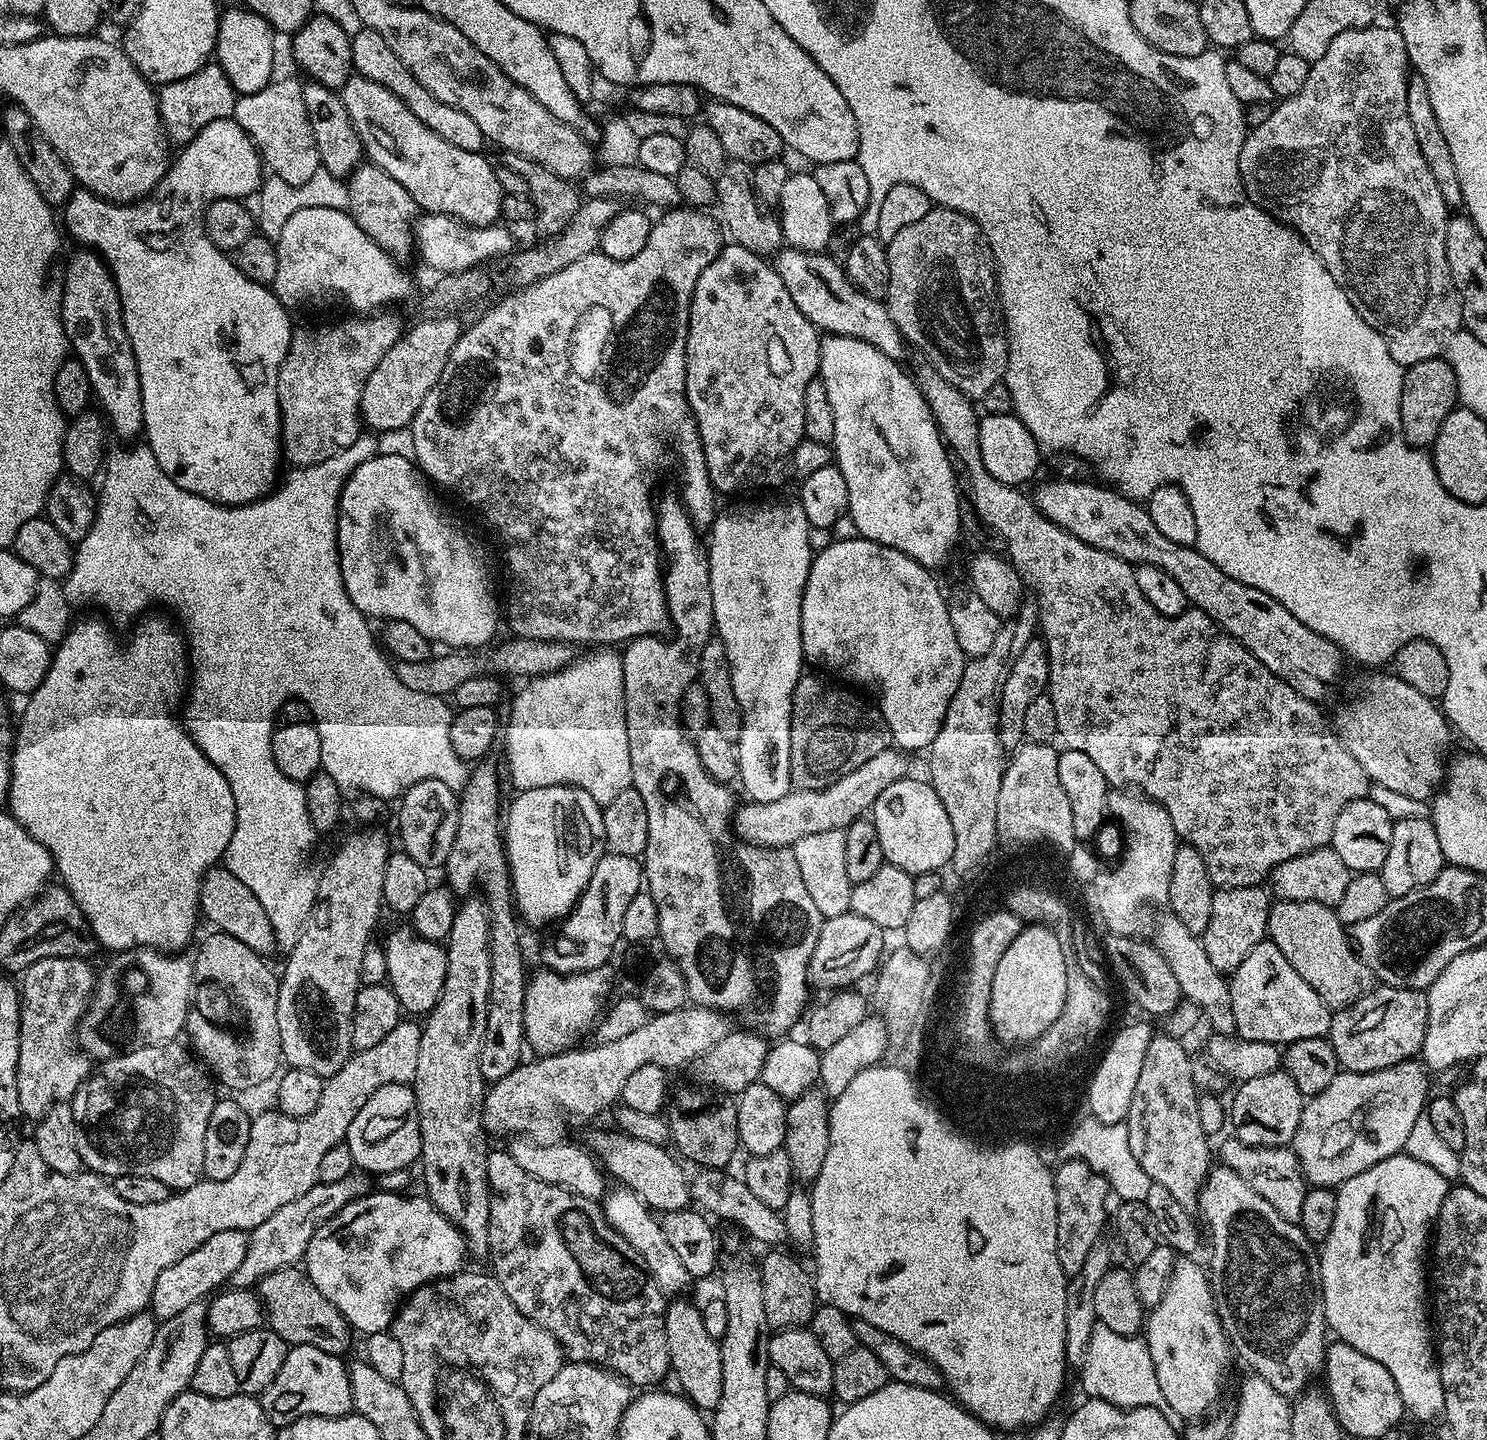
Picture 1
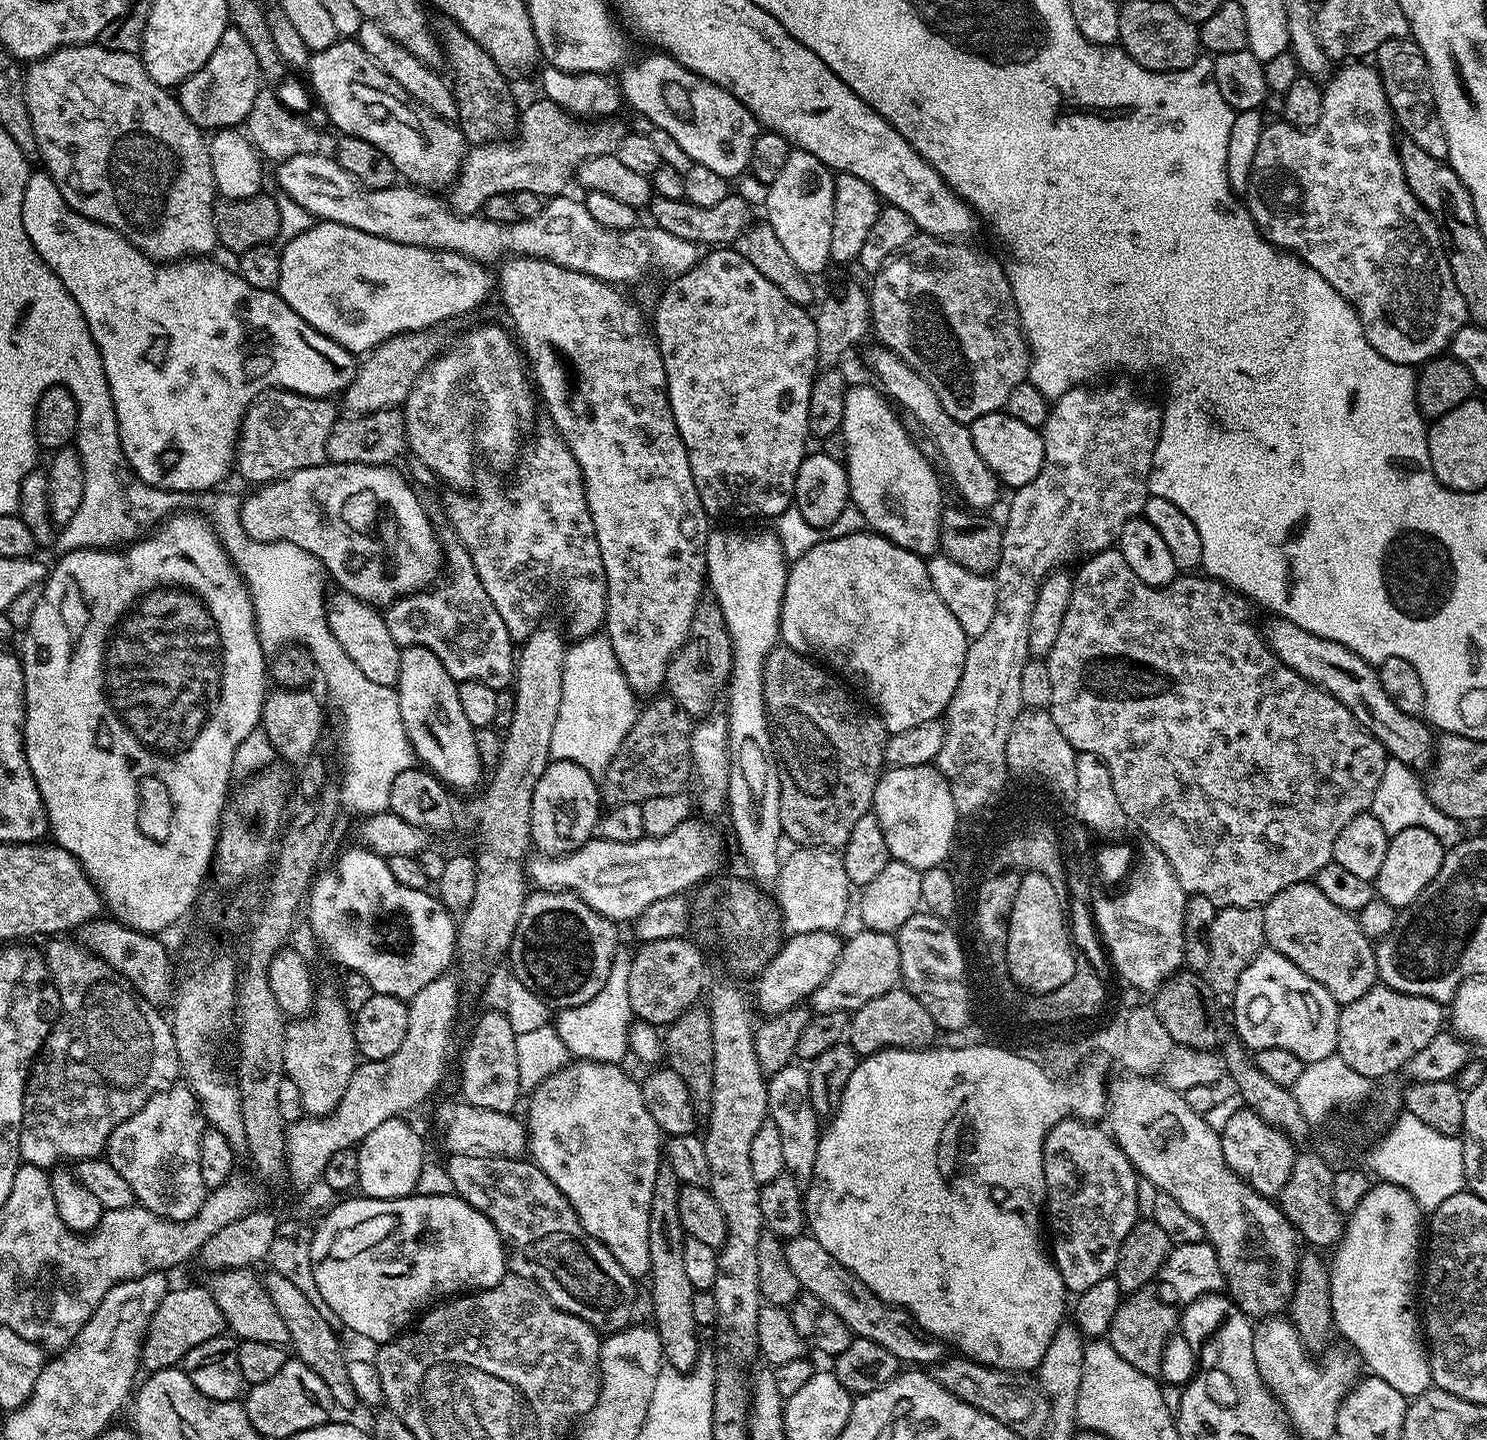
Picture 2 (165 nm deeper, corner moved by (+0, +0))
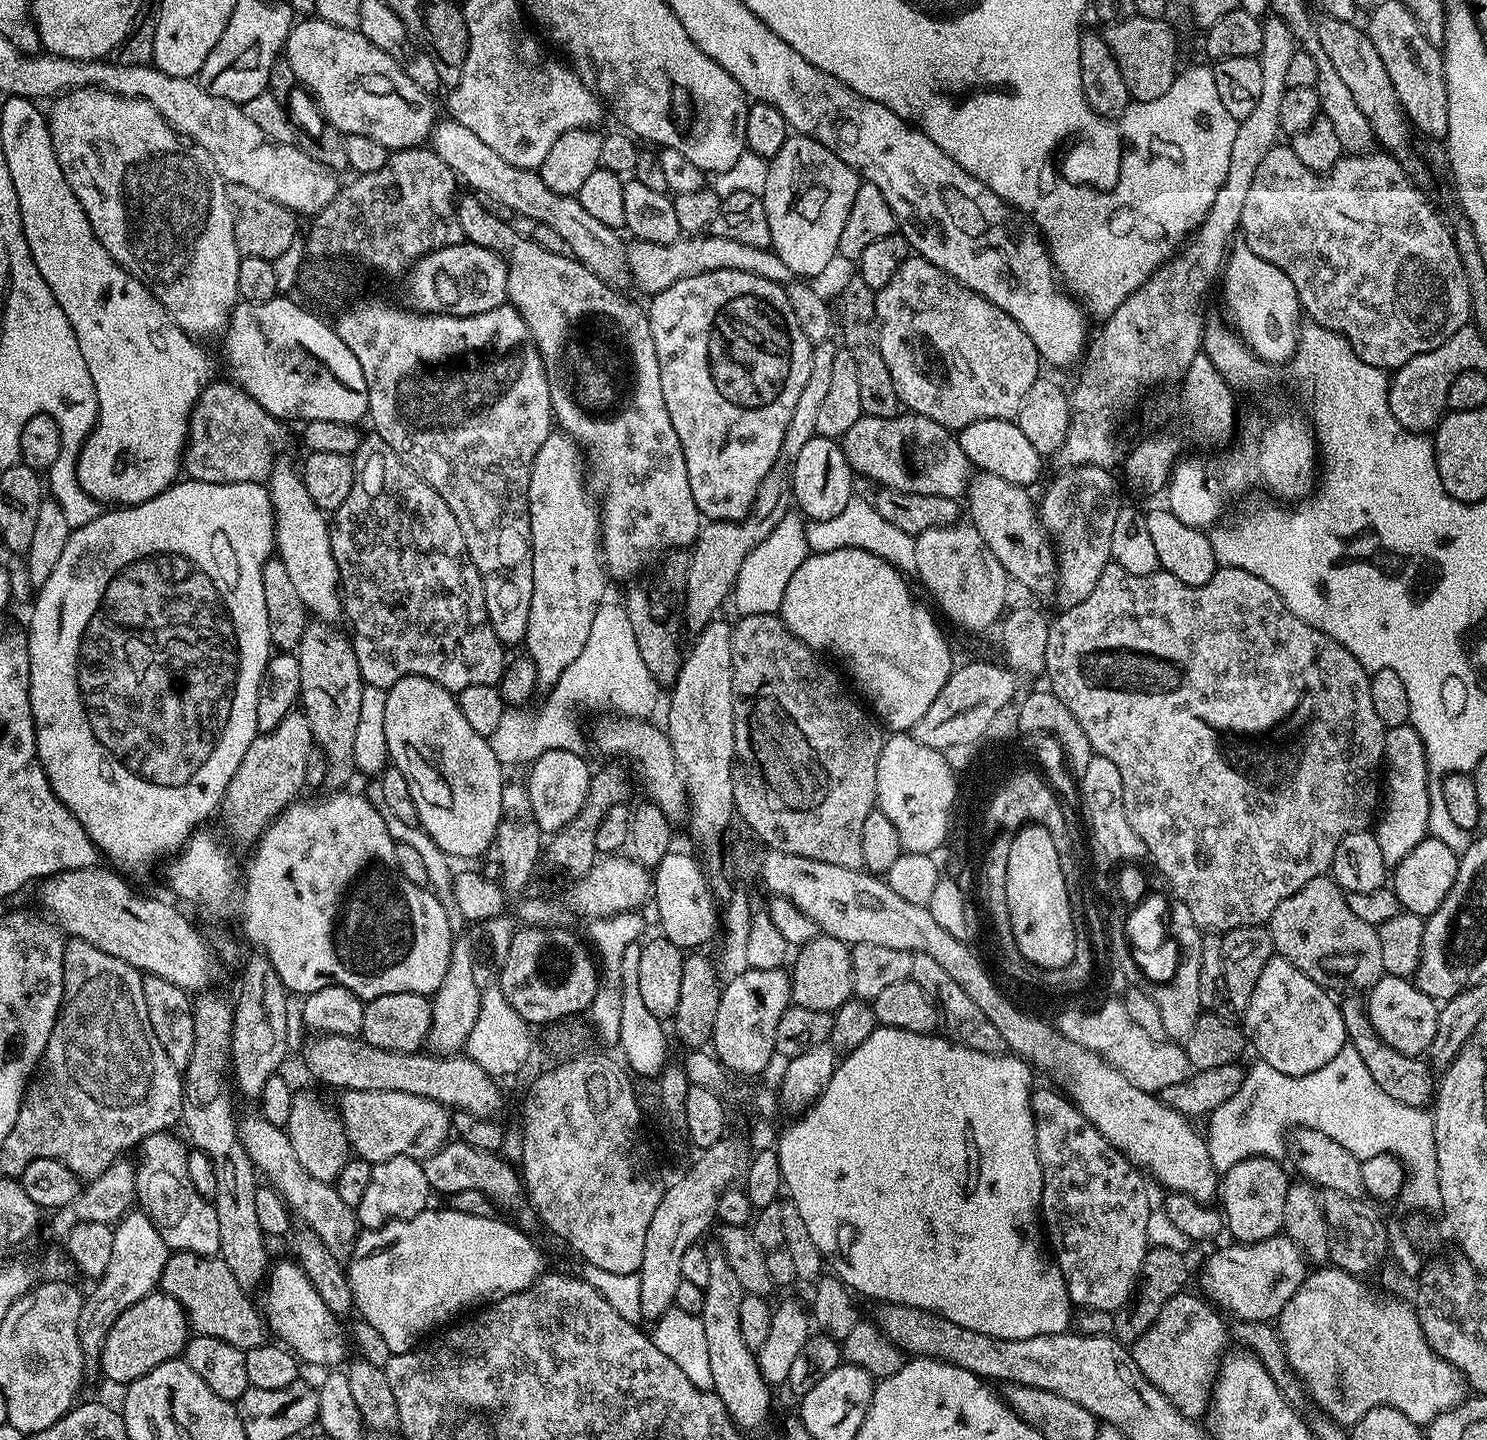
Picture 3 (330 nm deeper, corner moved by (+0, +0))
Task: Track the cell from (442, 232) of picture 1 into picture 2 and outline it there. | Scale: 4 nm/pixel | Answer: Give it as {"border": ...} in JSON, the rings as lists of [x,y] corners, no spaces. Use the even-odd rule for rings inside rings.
{"border":[[[319,151],[310,154],[298,154],[297,157],[291,157],[288,160],[281,160],[275,165],[276,168],[276,184],[281,189],[279,190],[283,195],[289,196],[298,206],[302,206],[303,210],[309,212],[309,214],[317,221],[329,220],[330,222],[338,222],[342,226],[350,226],[354,230],[362,230],[366,234],[374,234],[378,238],[386,238],[390,242],[398,242],[399,244],[405,244],[406,246],[418,246],[419,248],[437,248],[440,252],[457,252],[462,254],[466,258],[471,260],[479,260],[481,264],[485,266],[495,265],[497,262],[503,261],[505,258],[511,258],[513,256],[533,256],[539,260],[549,260],[554,262],[558,266],[562,266],[566,270],[574,270],[575,272],[581,272],[587,276],[593,276],[599,280],[605,281],[613,286],[625,286],[624,284],[632,284],[635,280],[640,280],[648,271],[652,272],[665,272],[668,278],[675,278],[682,275],[683,272],[688,272],[696,265],[702,257],[702,252],[699,247],[690,242],[686,242],[682,238],[674,238],[674,234],[666,234],[666,230],[655,226],[637,226],[630,230],[606,230],[606,226],[601,226],[598,222],[594,222],[594,218],[590,214],[590,210],[586,210],[583,199],[568,196],[569,194],[556,194],[551,197],[545,203],[544,209],[539,212],[534,218],[529,220],[518,219],[512,224],[503,224],[502,222],[490,221],[483,214],[477,214],[474,216],[460,216],[456,212],[453,212],[451,207],[443,199],[438,200],[437,195],[429,194],[427,191],[421,190],[416,186],[404,186],[408,188],[400,188],[401,186],[393,186],[391,188],[364,188],[358,181],[346,174],[346,170],[342,170],[342,166],[331,155],[322,156]]]}

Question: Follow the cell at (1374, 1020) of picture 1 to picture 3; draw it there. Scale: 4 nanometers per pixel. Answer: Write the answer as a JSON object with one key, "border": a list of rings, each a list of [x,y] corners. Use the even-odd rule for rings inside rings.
{"border":[[[1387,974],[1381,976],[1367,993],[1366,1003],[1370,1022],[1384,1044],[1407,1056],[1423,1057],[1429,1051],[1438,1030],[1440,1009],[1437,1001],[1417,988],[1411,979]]]}

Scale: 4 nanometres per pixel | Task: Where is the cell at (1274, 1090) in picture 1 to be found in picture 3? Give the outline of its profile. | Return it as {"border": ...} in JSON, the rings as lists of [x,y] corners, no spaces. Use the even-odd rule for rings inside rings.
{"border":[[[1247,1157],[1223,1173],[1222,1183],[1218,1188],[1218,1200],[1222,1205],[1227,1235],[1232,1235],[1233,1241],[1257,1244],[1269,1240],[1283,1229],[1286,1190],[1290,1177],[1284,1173],[1282,1164],[1279,1159],[1270,1157]]]}

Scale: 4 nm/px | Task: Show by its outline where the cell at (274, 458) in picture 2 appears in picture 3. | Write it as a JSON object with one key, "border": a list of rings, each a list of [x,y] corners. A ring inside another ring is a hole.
{"border":[[[209,382],[201,390],[188,417],[188,443],[184,445],[183,471],[187,479],[211,484],[267,481],[277,463],[276,451],[284,444],[284,428],[273,413],[235,383]]]}

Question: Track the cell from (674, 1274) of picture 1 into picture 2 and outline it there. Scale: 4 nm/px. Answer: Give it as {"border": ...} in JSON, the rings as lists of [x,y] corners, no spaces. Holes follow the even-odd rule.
{"border":[[[577,1059],[558,1069],[556,1073],[550,1074],[540,1085],[531,1089],[529,1096],[532,1097],[528,1100],[528,1116],[526,1115],[527,1155],[532,1163],[542,1170],[542,1174],[546,1174],[546,1178],[550,1178],[550,1182],[554,1182],[554,1186],[567,1198],[587,1232],[598,1238],[598,1242],[602,1242],[602,1246],[606,1246],[606,1250],[610,1250],[614,1258],[618,1258],[618,1266],[622,1266],[622,1270],[626,1270],[626,1274],[630,1274],[633,1278],[640,1276],[644,1278],[648,1276],[650,1270],[650,1194],[654,1194],[654,1178],[662,1166],[662,1133],[654,1118],[650,1118],[650,1110],[646,1110],[646,1102],[642,1102],[639,1083],[635,1079],[632,1081],[622,1068],[619,1063]]]}

